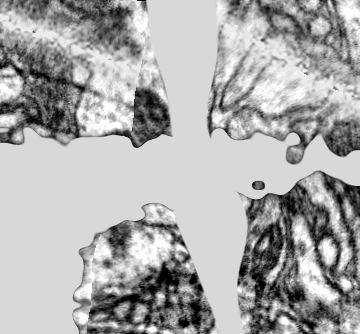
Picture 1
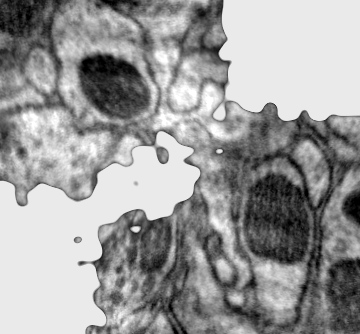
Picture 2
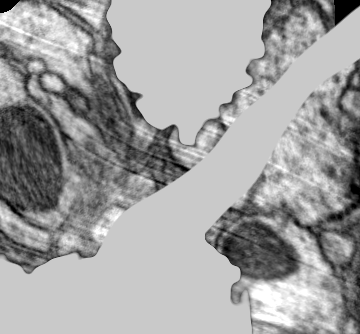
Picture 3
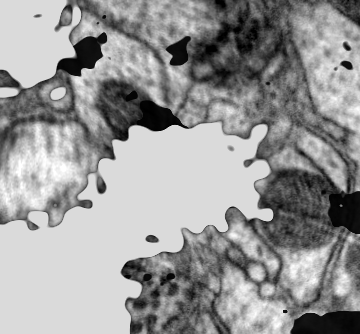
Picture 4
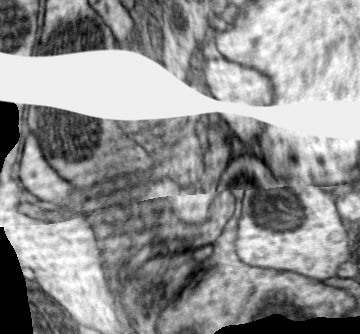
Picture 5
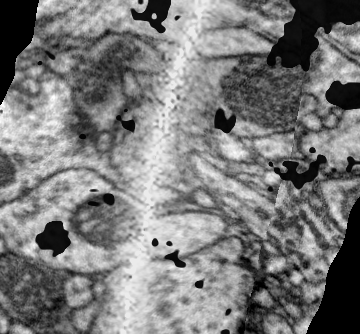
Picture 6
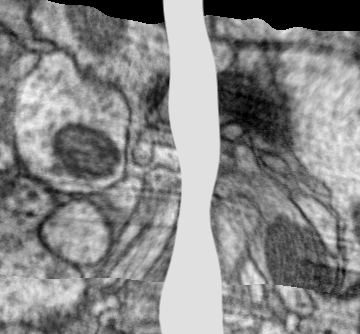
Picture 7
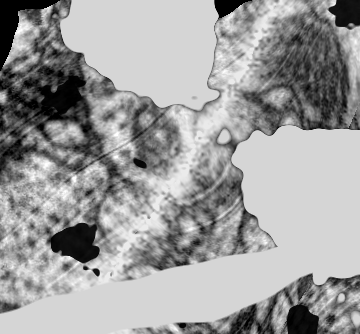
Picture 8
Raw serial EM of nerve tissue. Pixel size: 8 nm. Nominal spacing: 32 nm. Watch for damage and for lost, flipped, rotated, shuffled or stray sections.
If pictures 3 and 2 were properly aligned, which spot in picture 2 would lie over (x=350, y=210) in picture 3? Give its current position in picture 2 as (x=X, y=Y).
(x=15, y=108)

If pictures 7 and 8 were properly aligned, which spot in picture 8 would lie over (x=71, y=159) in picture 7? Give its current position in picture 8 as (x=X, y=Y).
(x=142, y=145)

